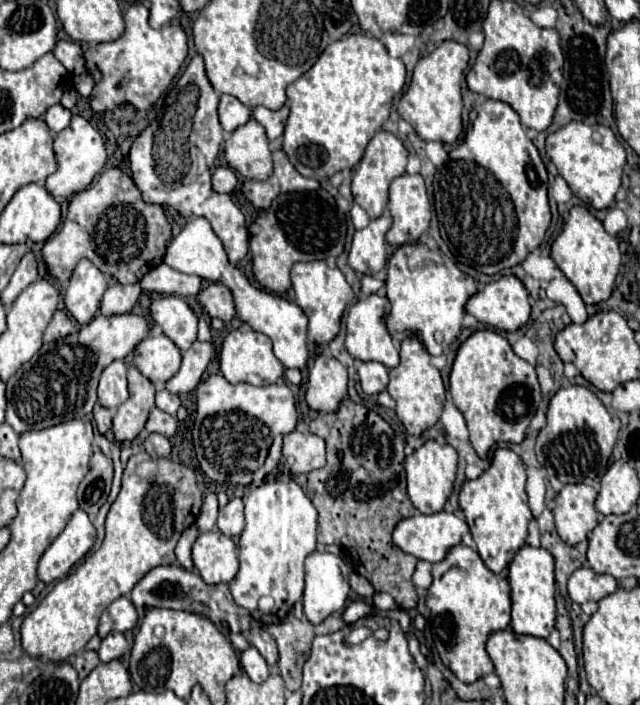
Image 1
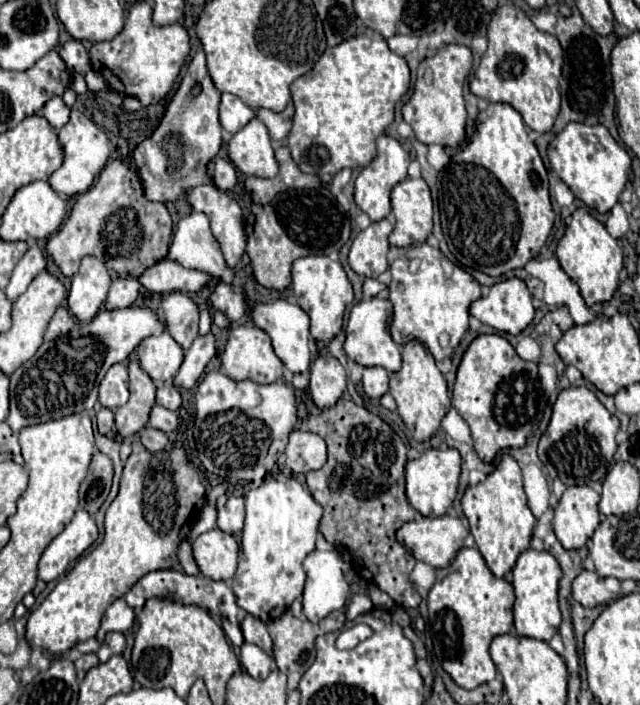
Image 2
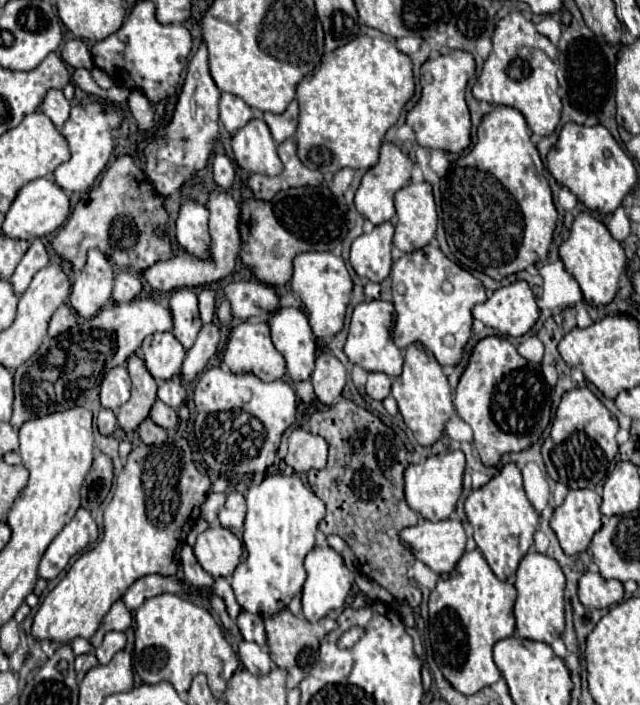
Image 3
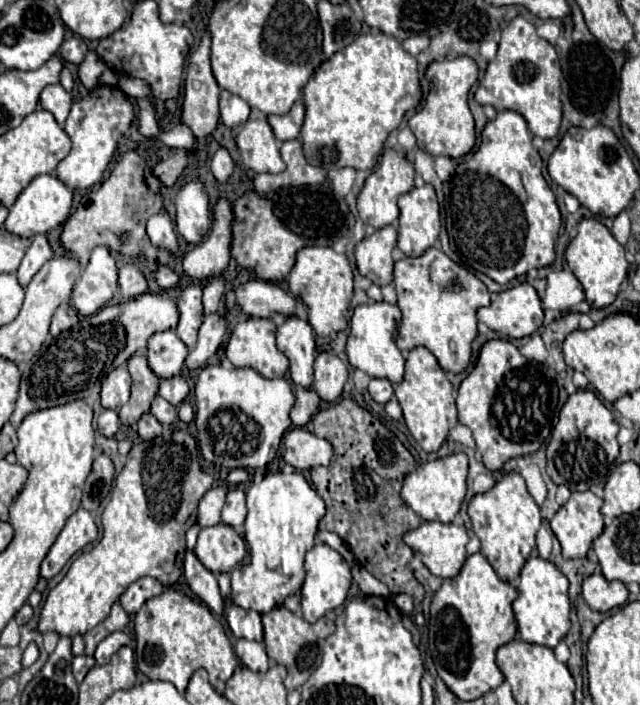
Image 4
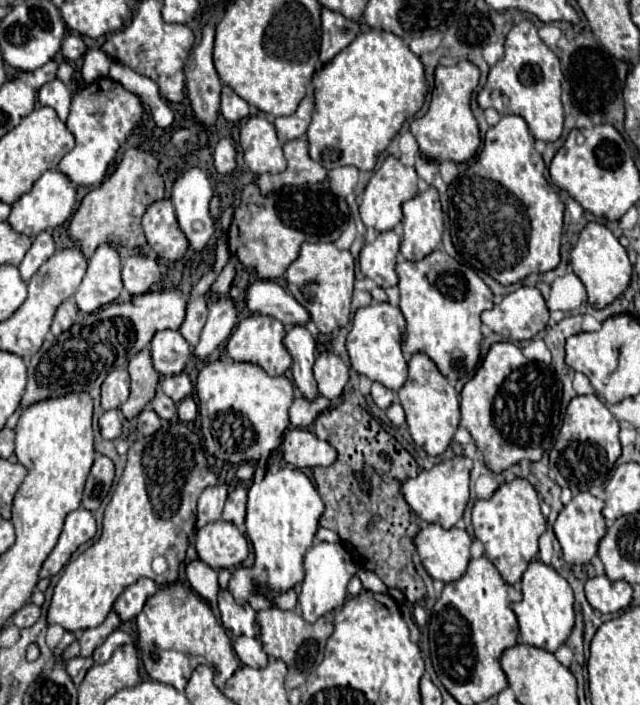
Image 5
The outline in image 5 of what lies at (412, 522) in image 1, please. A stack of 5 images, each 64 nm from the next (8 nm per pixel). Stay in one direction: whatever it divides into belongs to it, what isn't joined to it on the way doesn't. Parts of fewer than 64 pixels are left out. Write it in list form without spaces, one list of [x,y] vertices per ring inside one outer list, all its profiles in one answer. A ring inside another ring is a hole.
[[[428,524],[414,536],[416,552],[422,558],[426,572],[442,582],[458,580],[470,562],[472,538],[460,528],[440,528],[440,524]]]

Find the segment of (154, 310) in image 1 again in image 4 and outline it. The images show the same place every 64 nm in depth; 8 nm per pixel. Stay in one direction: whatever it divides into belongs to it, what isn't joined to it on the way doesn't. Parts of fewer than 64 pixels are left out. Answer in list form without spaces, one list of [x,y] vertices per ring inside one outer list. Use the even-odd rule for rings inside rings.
[[[202,284],[186,286],[184,292],[176,298],[176,306],[180,312],[180,320],[176,326],[178,338],[188,346],[188,350],[194,348],[200,324],[204,322],[202,314]]]

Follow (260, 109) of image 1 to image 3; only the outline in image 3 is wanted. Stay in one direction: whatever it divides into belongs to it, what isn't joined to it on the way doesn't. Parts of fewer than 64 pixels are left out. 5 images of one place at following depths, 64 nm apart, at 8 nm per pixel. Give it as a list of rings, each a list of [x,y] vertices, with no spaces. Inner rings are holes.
[[[290,102],[290,106],[282,112],[282,114],[272,114],[272,112],[264,112],[262,114],[264,122],[268,124],[272,138],[280,144],[288,138],[294,136],[296,132],[296,124],[298,124],[298,102]]]

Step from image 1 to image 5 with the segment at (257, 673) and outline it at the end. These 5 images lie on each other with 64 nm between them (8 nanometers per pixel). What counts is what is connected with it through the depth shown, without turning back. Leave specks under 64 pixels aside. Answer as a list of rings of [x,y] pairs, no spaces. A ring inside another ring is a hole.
[[[240,636],[234,642],[234,650],[236,650],[238,658],[242,660],[242,664],[246,664],[250,668],[266,668],[266,664],[268,664],[268,656],[258,638]]]

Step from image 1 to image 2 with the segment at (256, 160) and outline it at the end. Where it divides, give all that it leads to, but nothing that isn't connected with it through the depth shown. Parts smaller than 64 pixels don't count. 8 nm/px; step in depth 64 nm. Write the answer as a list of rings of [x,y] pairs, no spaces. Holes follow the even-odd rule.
[[[252,118],[230,138],[228,156],[232,164],[246,176],[272,178],[278,172],[268,130],[258,118]]]

